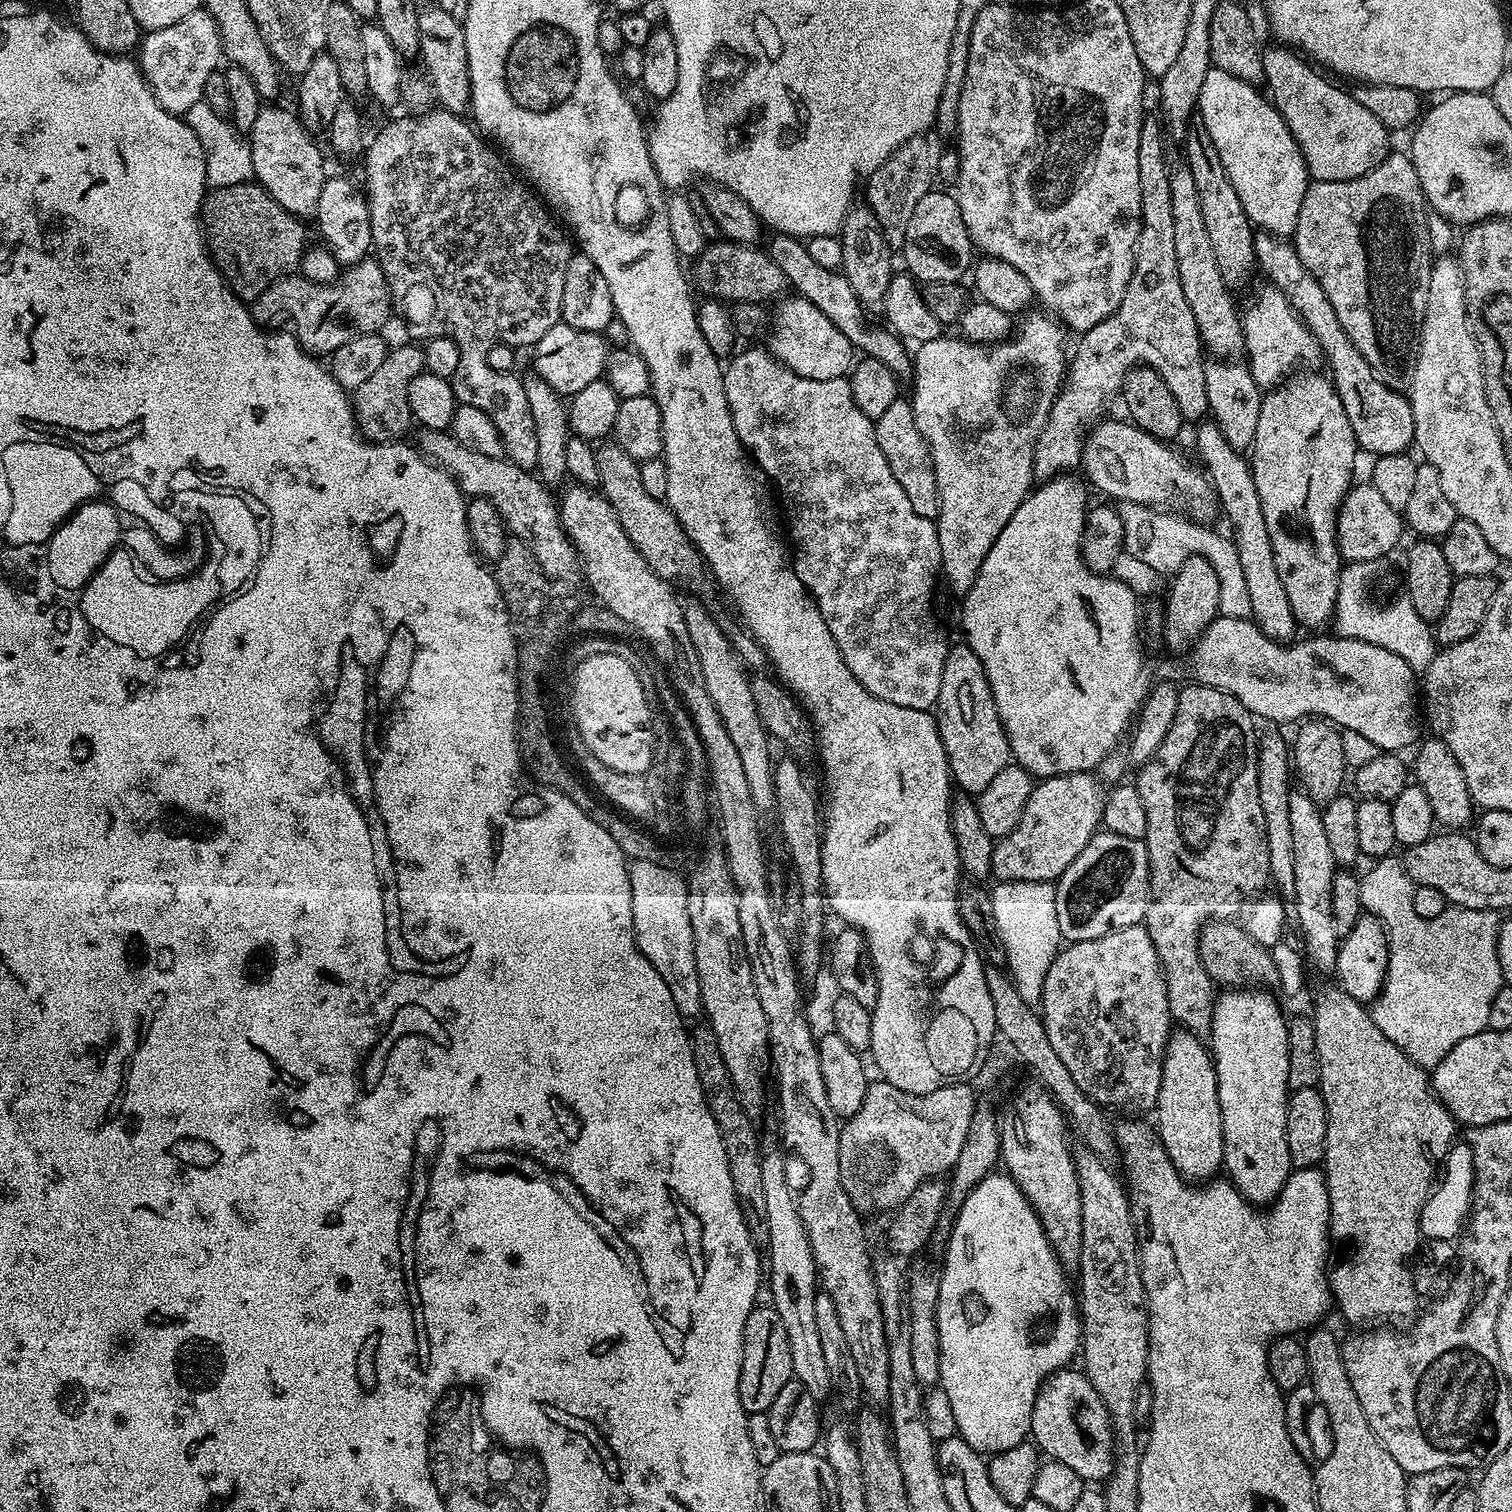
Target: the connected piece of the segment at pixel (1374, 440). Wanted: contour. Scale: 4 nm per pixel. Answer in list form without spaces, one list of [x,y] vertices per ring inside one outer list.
[[[1260,230],[1254,235],[1254,254],[1259,271],[1264,271],[1272,279],[1269,280],[1271,287],[1277,288],[1288,299],[1292,309],[1300,315],[1300,321],[1318,342],[1321,357],[1325,361],[1328,359],[1328,366],[1332,370],[1330,379],[1336,385],[1338,398],[1342,398],[1342,406],[1346,410],[1346,418],[1350,418],[1357,445],[1363,451],[1365,448],[1372,452],[1373,457],[1407,453],[1416,438],[1414,414],[1407,395],[1387,388],[1364,361],[1362,354],[1358,354],[1354,342],[1350,342],[1346,330],[1342,330],[1342,322],[1338,322],[1338,314],[1334,314],[1334,306],[1330,306],[1326,290],[1322,290],[1314,274],[1302,266],[1302,258],[1298,258],[1295,247],[1281,237]]]

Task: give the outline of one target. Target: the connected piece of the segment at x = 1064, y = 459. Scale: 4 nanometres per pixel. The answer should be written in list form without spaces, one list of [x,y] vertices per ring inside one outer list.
[[[1152,114],[1145,115],[1140,131],[1138,144],[1138,182],[1142,186],[1142,230],[1138,234],[1134,274],[1130,274],[1130,286],[1126,286],[1126,294],[1122,296],[1122,306],[1079,337],[1080,345],[1076,353],[1071,353],[1070,363],[1066,368],[1066,379],[1052,403],[1046,426],[1036,443],[1032,475],[1037,481],[1052,480],[1055,476],[1063,476],[1081,467],[1080,449],[1084,437],[1090,429],[1105,415],[1112,395],[1119,393],[1124,387],[1124,379],[1131,368],[1143,366],[1152,368],[1170,386],[1170,394],[1178,402],[1180,412],[1185,421],[1200,422],[1209,415],[1206,398],[1206,349],[1200,343],[1198,322],[1194,322],[1194,310],[1190,310],[1190,302],[1186,302],[1186,294],[1182,294],[1182,281],[1178,279],[1178,261],[1174,251],[1174,206],[1170,202],[1169,165],[1164,165],[1165,135],[1162,124]]]

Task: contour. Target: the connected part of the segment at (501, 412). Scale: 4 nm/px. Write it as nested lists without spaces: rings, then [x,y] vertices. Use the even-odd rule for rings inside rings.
[[[456,312],[456,320],[448,320],[448,336],[460,348],[460,357],[458,358],[458,370],[452,377],[452,389],[460,404],[473,404],[494,422],[494,426],[500,435],[502,452],[511,463],[517,464],[520,468],[529,470],[535,469],[536,459],[538,458],[538,434],[534,434],[534,417],[530,414],[530,402],[526,402],[526,390],[524,381],[519,375],[511,372],[499,372],[490,367],[490,362],[484,364],[484,355],[488,352],[480,352],[480,344],[468,344],[464,340],[464,312]]]

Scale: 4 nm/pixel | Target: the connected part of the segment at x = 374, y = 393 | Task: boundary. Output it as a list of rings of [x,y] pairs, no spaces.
[[[419,343],[393,347],[386,362],[378,366],[378,371],[366,378],[362,386],[351,393],[352,411],[356,413],[356,426],[361,436],[373,444],[390,444],[405,439],[408,427],[413,427],[412,411],[408,401],[410,382],[419,372],[425,371],[424,350]]]

